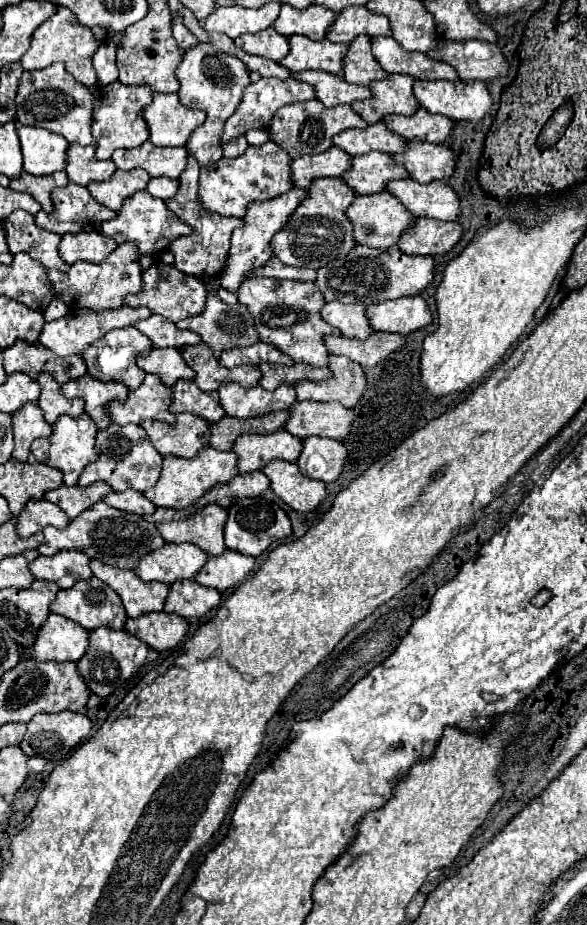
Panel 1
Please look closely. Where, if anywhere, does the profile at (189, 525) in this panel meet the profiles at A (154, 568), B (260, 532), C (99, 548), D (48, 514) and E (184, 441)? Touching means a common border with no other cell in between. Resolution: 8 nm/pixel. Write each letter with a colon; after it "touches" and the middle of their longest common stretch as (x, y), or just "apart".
A: touches (189, 543)
B: touches (223, 529)
C: touches (159, 532)
D: apart
E: apart

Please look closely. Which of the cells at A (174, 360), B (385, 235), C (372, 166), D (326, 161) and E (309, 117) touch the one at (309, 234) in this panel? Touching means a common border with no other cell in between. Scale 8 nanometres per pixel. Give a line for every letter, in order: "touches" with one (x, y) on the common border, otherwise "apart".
A: apart
B: touches (350, 221)
C: touches (348, 185)
D: touches (320, 177)
E: apart

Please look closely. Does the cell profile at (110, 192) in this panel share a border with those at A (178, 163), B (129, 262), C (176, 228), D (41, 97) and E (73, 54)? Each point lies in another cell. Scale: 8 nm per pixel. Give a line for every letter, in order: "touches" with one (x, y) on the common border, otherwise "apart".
A: touches (135, 167)
B: apart
C: touches (128, 197)
D: apart
E: apart

